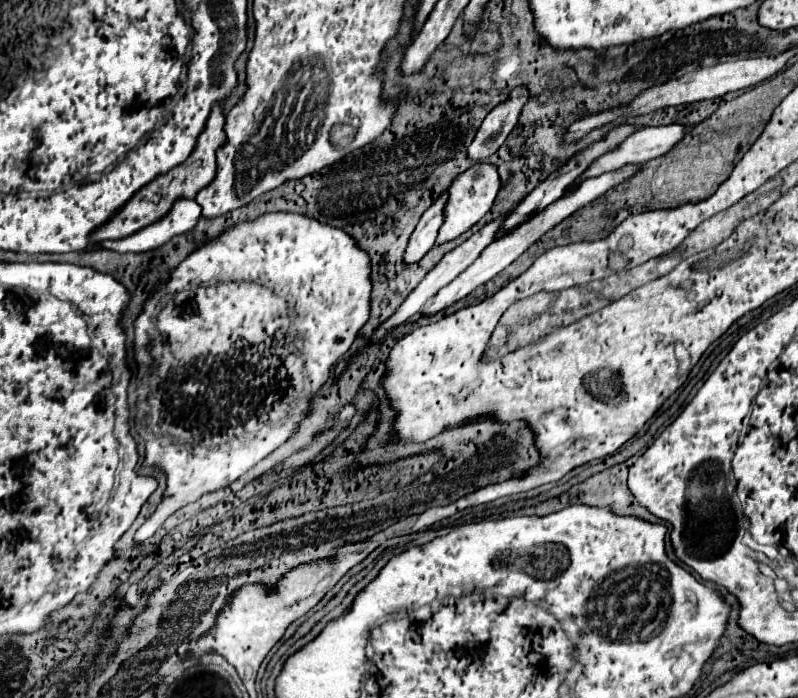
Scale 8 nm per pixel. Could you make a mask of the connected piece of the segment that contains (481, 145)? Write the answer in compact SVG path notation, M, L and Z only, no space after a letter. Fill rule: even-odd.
M524 86L516 88L510 94L508 102L498 104L482 122L482 126L478 128L472 144L468 146L468 158L474 162L482 162L488 156L492 156L508 138L508 134L512 132L512 128L518 122L520 110L528 100L528 92Z

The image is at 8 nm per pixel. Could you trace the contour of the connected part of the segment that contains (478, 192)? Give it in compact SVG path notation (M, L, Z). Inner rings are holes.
M478 164L478 166L472 166L470 170L466 170L464 174L460 174L448 190L448 202L444 208L444 224L438 230L436 246L456 240L460 234L470 230L480 218L484 218L490 212L498 190L500 190L500 178L498 178L496 166L492 166L492 164Z

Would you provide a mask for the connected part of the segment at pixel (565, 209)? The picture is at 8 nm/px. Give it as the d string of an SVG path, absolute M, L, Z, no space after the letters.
M630 164L630 166L624 166L624 168L620 168L620 170L614 170L614 172L606 172L606 174L602 174L602 176L596 176L596 178L590 178L590 180L584 180L574 192L570 192L568 196L564 194L560 200L556 200L554 204L550 204L544 212L538 212L534 218L530 218L528 222L524 222L522 226L518 226L514 232L510 232L510 234L506 234L504 238L498 238L498 240L494 240L480 256L478 256L478 260L474 260L474 264L472 266L468 266L456 280L452 280L448 286L444 286L428 304L426 304L426 308L422 310L422 316L434 316L434 314L438 314L438 312L442 312L442 310L446 310L448 306L452 306L452 304L456 304L456 302L460 302L460 300L464 300L466 296L470 296L476 288L480 288L482 284L486 284L486 282L490 282L496 274L500 274L506 266L510 266L522 252L526 252L536 240L540 240L550 228L554 228L556 224L560 224L564 218L568 218L572 212L576 212L580 206L586 206L586 204L590 204L592 200L596 200L598 196L602 196L606 190L610 190L614 184L618 184L618 182L624 182L626 178L630 178L630 176L634 176L634 172L638 172L638 168L640 166L634 166L634 164Z

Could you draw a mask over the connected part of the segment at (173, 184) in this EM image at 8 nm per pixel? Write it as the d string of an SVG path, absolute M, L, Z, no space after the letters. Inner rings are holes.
M220 104L214 106L204 132L198 138L196 150L190 154L190 158L186 162L182 162L178 168L172 168L170 172L158 176L156 180L152 180L150 184L146 184L110 222L106 222L104 226L100 226L96 232L92 232L94 240L120 240L126 236L132 236L134 232L138 232L140 228L146 228L148 224L158 222L162 216L166 216L166 212L170 212L172 204L180 198L196 198L196 194L206 188L214 176L216 176L216 152L218 148L222 148L222 144L226 144L226 132L224 132L224 114Z

